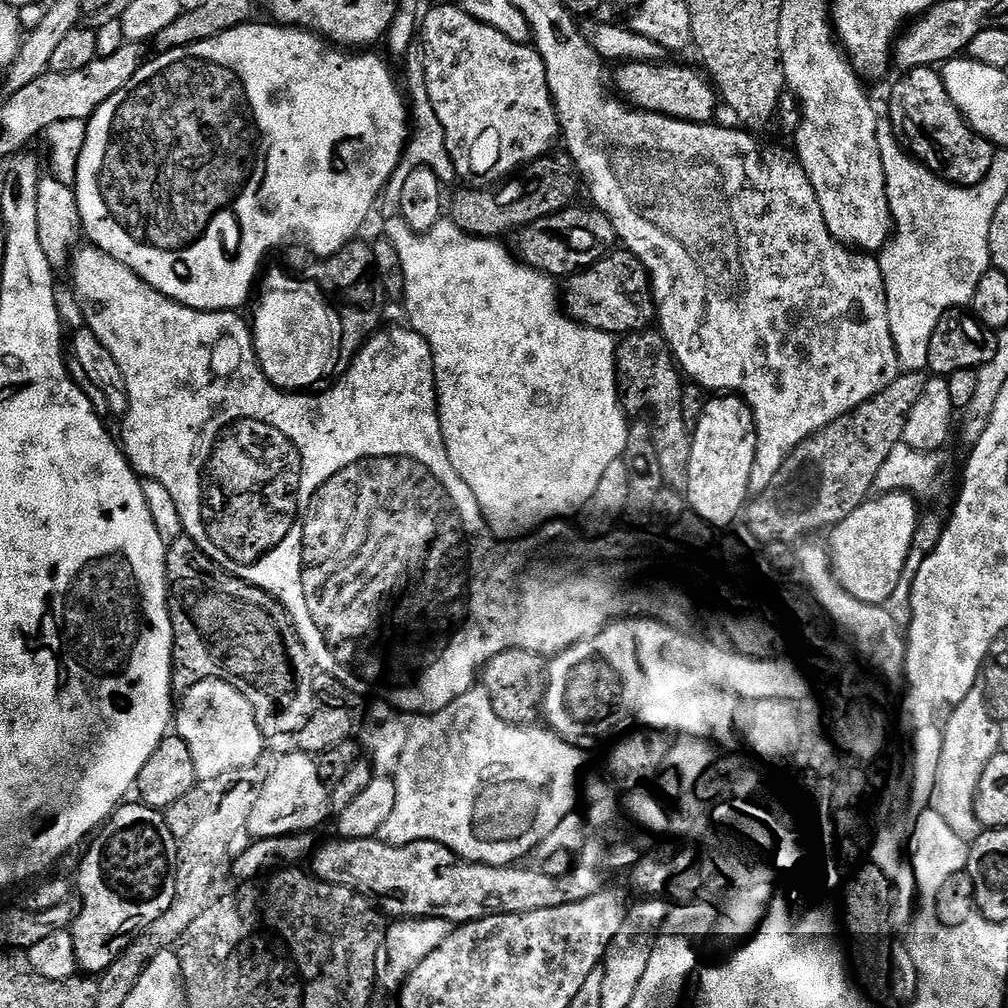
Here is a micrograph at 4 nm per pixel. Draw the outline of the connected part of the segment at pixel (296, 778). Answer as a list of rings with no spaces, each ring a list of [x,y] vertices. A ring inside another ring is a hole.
[[[306,752],[269,753],[265,757],[260,786],[248,808],[246,826],[250,834],[249,837],[265,840],[270,837],[290,836],[295,832],[313,831],[314,826],[318,825],[322,818],[324,812],[322,806],[326,802],[326,792],[328,796],[328,788],[327,786],[325,788],[319,774],[316,773],[316,766],[311,761],[313,759]]]

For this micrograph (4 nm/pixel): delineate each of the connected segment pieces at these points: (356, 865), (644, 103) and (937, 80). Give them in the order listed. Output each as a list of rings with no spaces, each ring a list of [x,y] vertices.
[[[379,838],[335,839],[329,844],[321,843],[313,851],[310,857],[311,875],[317,880],[325,880],[327,884],[341,884],[344,888],[365,896],[388,918],[450,920],[453,925],[459,926],[487,916],[502,916],[505,912],[522,914],[534,910],[550,910],[554,906],[582,902],[602,891],[600,876],[592,868],[576,868],[565,876],[551,876],[548,872],[534,872],[520,868],[524,866],[499,868],[489,864],[471,864],[469,860],[461,860],[459,856],[454,855],[446,846],[429,840],[413,844],[386,844]]]
[[[624,62],[616,72],[616,88],[625,101],[647,112],[688,120],[692,124],[706,124],[713,119],[712,111],[718,105],[718,92],[713,81],[699,67],[665,62]]]
[[[931,67],[913,68],[901,76],[904,77],[892,88],[887,115],[893,128],[906,141],[911,155],[951,183],[967,186],[982,182],[997,149],[985,136],[973,132],[964,115],[956,109],[944,85],[943,75]]]

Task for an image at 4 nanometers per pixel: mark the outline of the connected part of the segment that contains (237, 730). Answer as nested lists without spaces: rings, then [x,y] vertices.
[[[196,680],[195,682],[189,683],[192,684],[188,689],[184,692],[184,697],[180,700],[180,705],[176,708],[176,732],[175,735],[182,742],[186,742],[186,746],[188,747],[188,757],[192,760],[192,770],[193,773],[201,781],[211,782],[217,778],[223,777],[225,774],[232,774],[228,772],[232,772],[235,768],[242,768],[246,764],[250,763],[252,759],[256,756],[256,751],[259,750],[260,746],[262,748],[262,738],[260,742],[260,728],[261,725],[257,723],[254,719],[251,708],[248,707],[247,702],[244,700],[244,696],[242,694],[238,694],[238,690],[234,690],[234,686],[230,686],[226,682],[222,682],[221,680]]]

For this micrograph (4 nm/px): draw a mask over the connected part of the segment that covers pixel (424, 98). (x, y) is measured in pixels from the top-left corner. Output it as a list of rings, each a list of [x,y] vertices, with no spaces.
[[[422,56],[412,57],[405,59],[405,62],[407,61],[406,82],[404,81],[412,131],[409,142],[405,145],[404,155],[401,156],[400,164],[395,168],[394,174],[391,175],[388,181],[388,187],[384,191],[386,196],[390,195],[392,198],[400,196],[406,178],[413,173],[414,169],[422,165],[432,167],[443,183],[448,184],[448,182],[457,179],[453,162],[450,161],[449,151],[446,150],[445,131],[438,120],[438,114],[434,111],[433,103],[430,102],[429,91],[426,90],[425,60]]]

